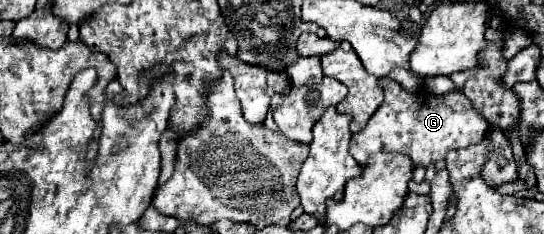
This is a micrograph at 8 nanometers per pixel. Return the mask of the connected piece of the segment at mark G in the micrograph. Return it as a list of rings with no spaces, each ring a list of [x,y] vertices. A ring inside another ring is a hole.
[[[379,80],[379,86],[383,88],[385,94],[383,104],[371,116],[369,124],[351,138],[349,152],[361,166],[365,166],[371,154],[391,150],[411,156],[413,166],[429,166],[435,164],[437,160],[445,160],[449,150],[459,150],[477,144],[487,134],[489,122],[485,122],[485,118],[481,118],[481,114],[473,110],[473,104],[461,92],[447,94],[431,94],[427,90],[409,92],[395,80]],[[453,106],[467,108],[455,110]]]

